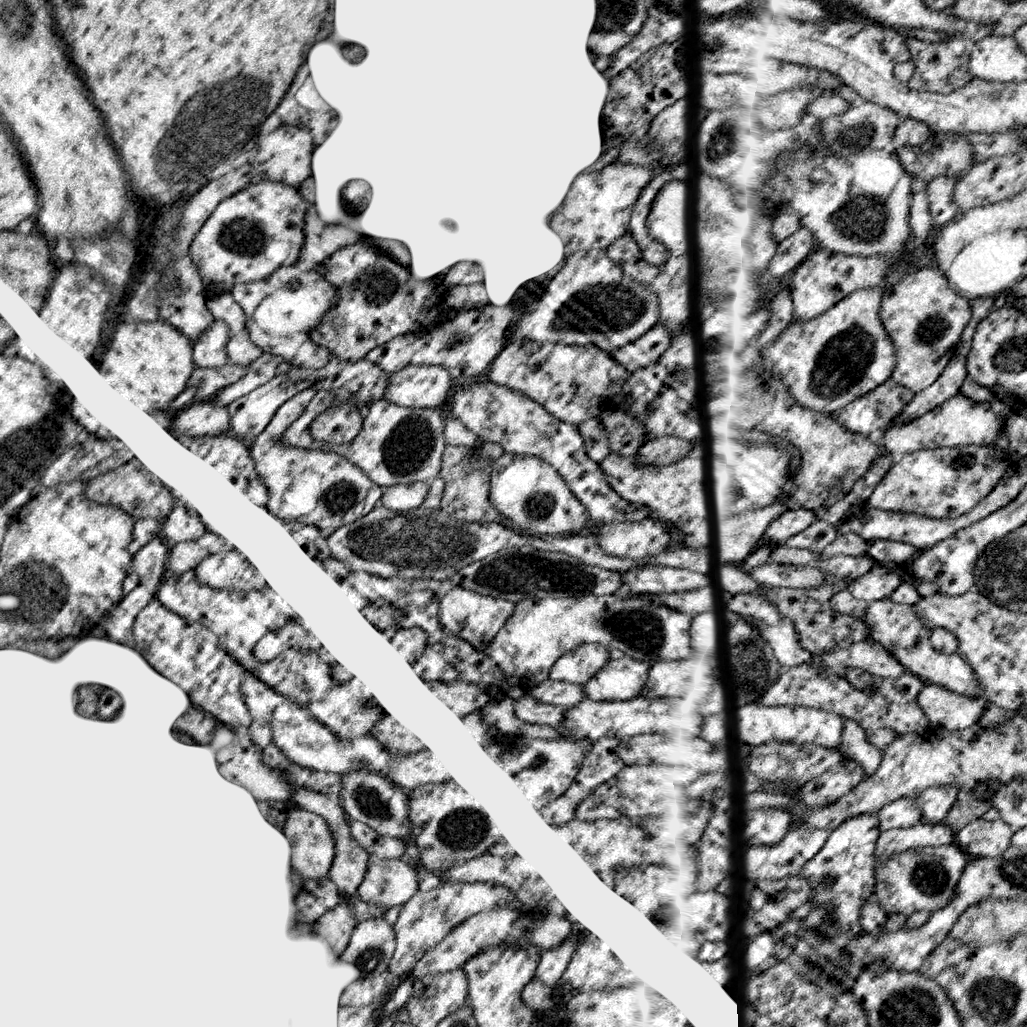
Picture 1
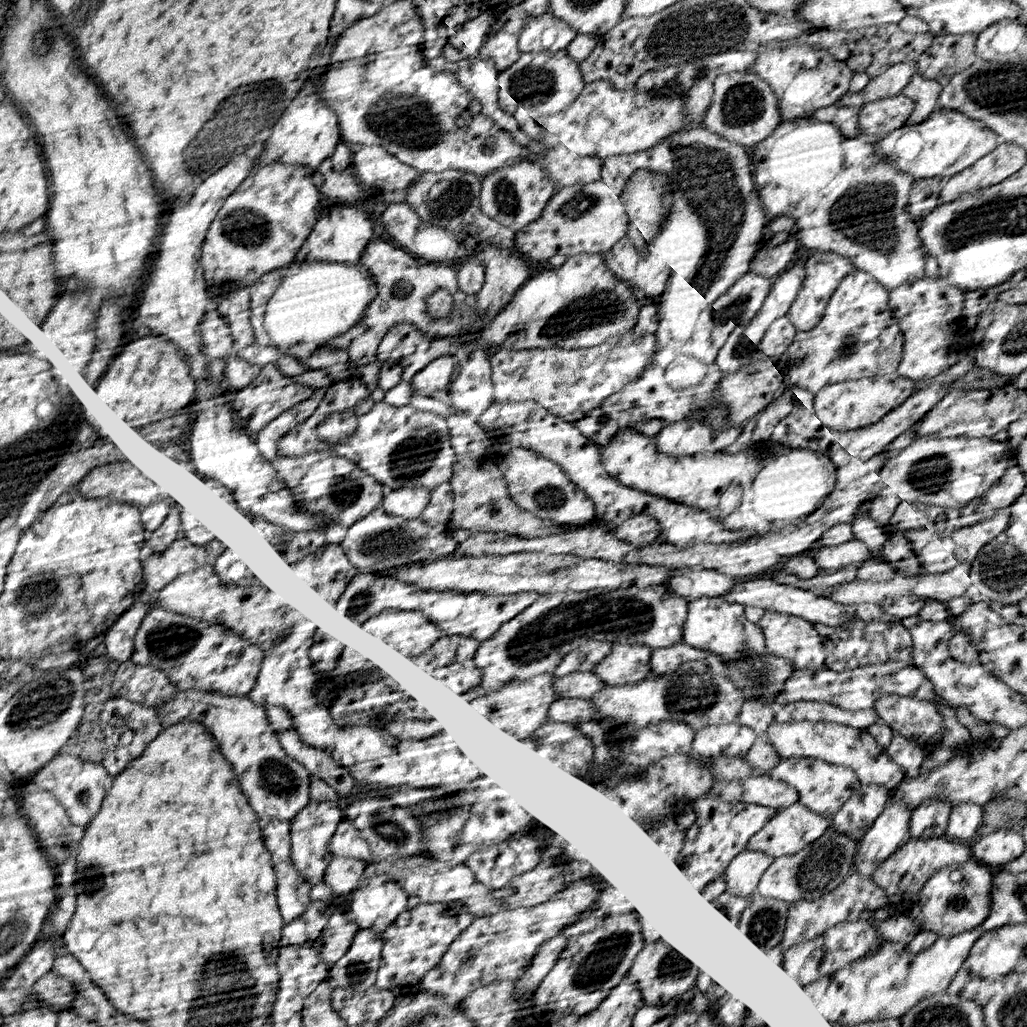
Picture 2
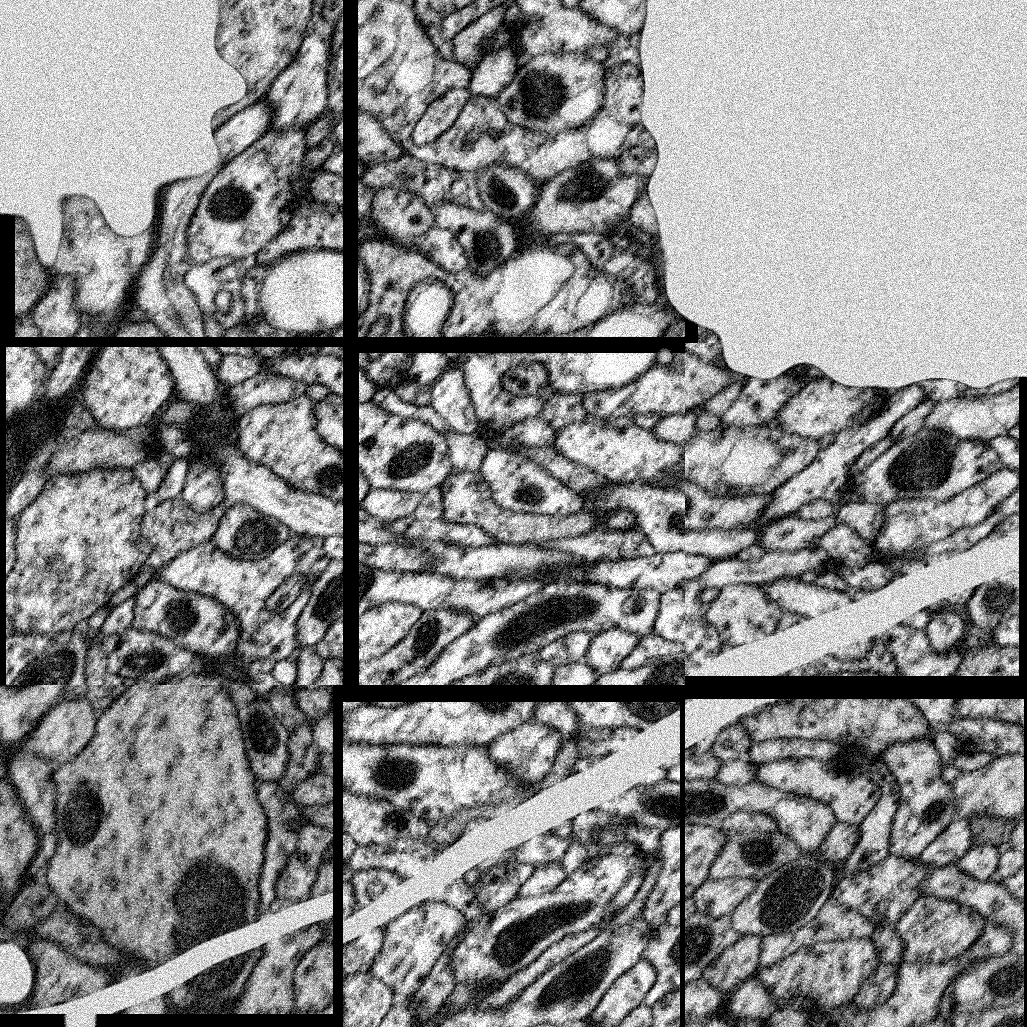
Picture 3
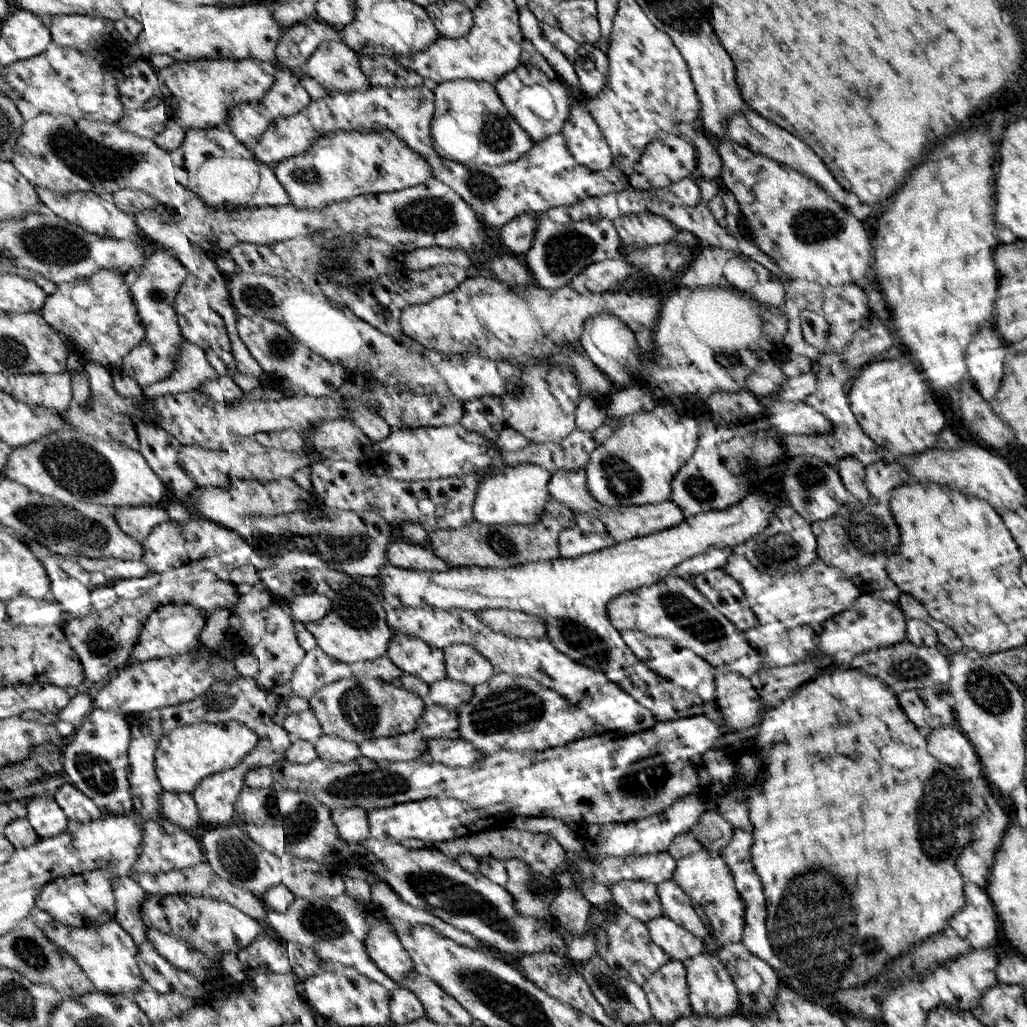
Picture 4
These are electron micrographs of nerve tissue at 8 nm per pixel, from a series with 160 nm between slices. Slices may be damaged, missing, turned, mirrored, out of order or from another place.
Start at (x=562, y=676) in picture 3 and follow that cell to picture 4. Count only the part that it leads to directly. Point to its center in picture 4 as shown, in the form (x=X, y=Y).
(x=447, y=694)

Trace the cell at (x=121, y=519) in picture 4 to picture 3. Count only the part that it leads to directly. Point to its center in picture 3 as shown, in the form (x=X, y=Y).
(x=867, y=520)

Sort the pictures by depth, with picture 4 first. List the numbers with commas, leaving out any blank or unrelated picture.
4, 3, 2, 1

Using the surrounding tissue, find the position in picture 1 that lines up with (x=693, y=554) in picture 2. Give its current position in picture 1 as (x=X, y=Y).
(x=691, y=559)

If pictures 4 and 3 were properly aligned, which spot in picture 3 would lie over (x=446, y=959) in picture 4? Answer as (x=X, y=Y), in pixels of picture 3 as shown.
(x=581, y=974)

